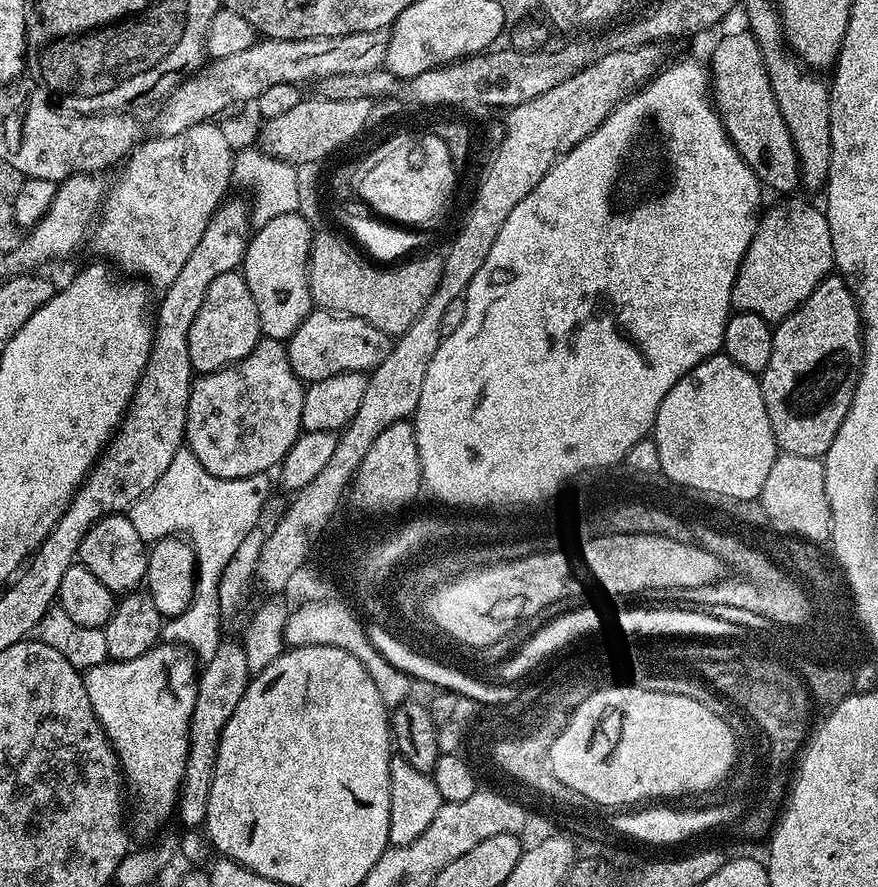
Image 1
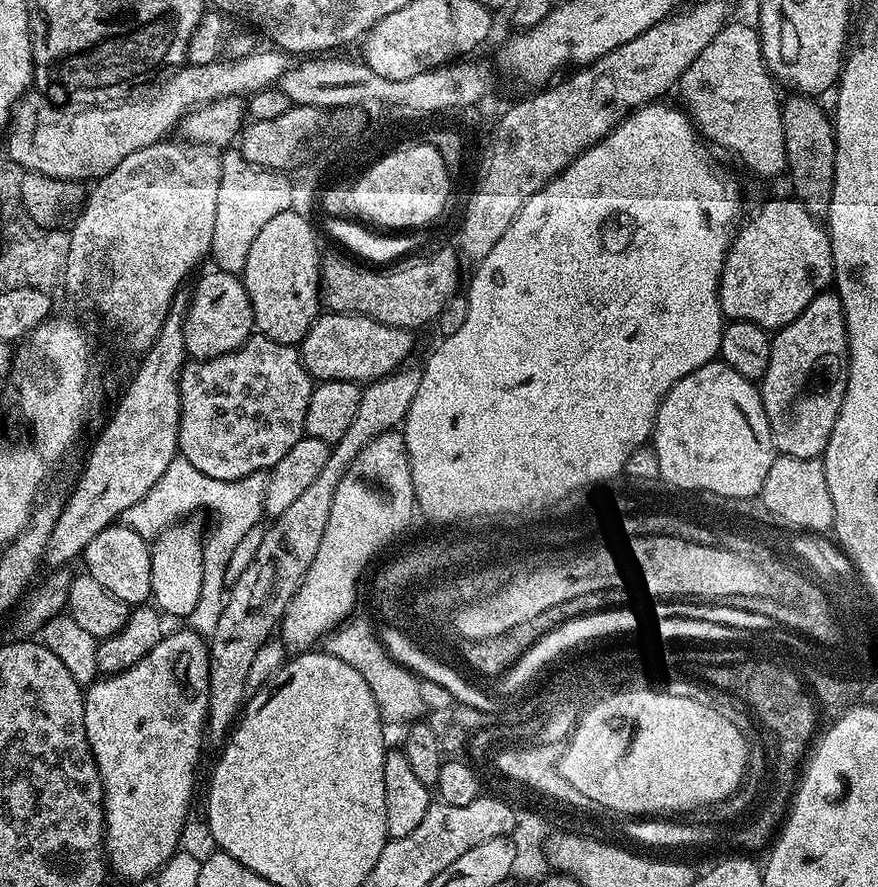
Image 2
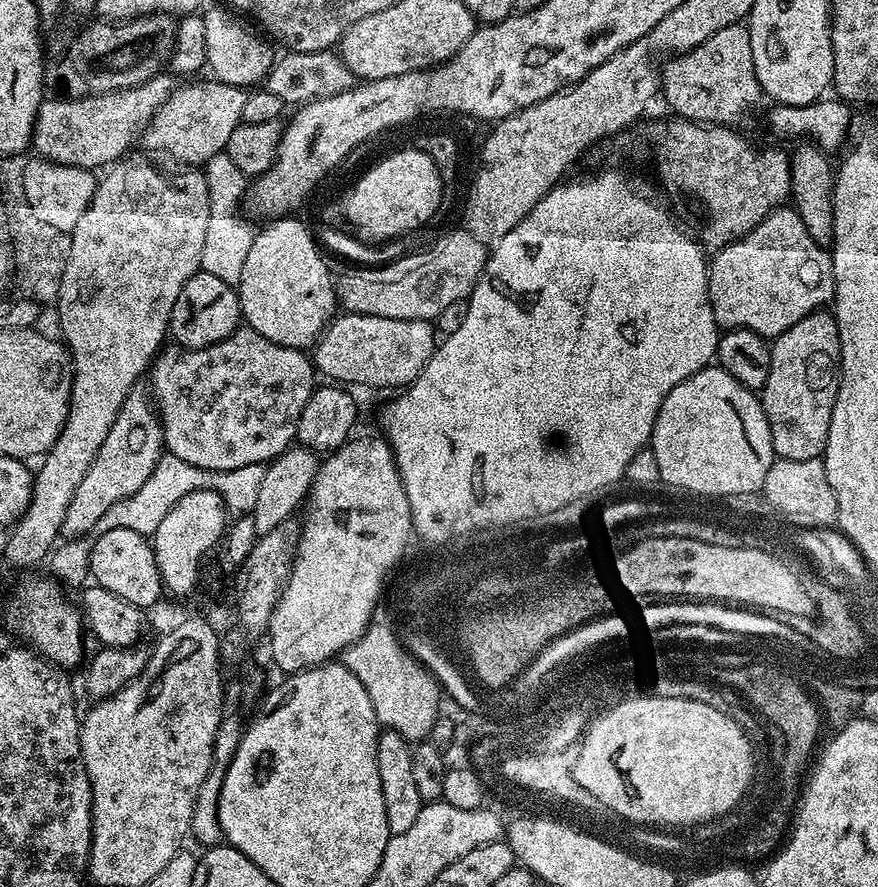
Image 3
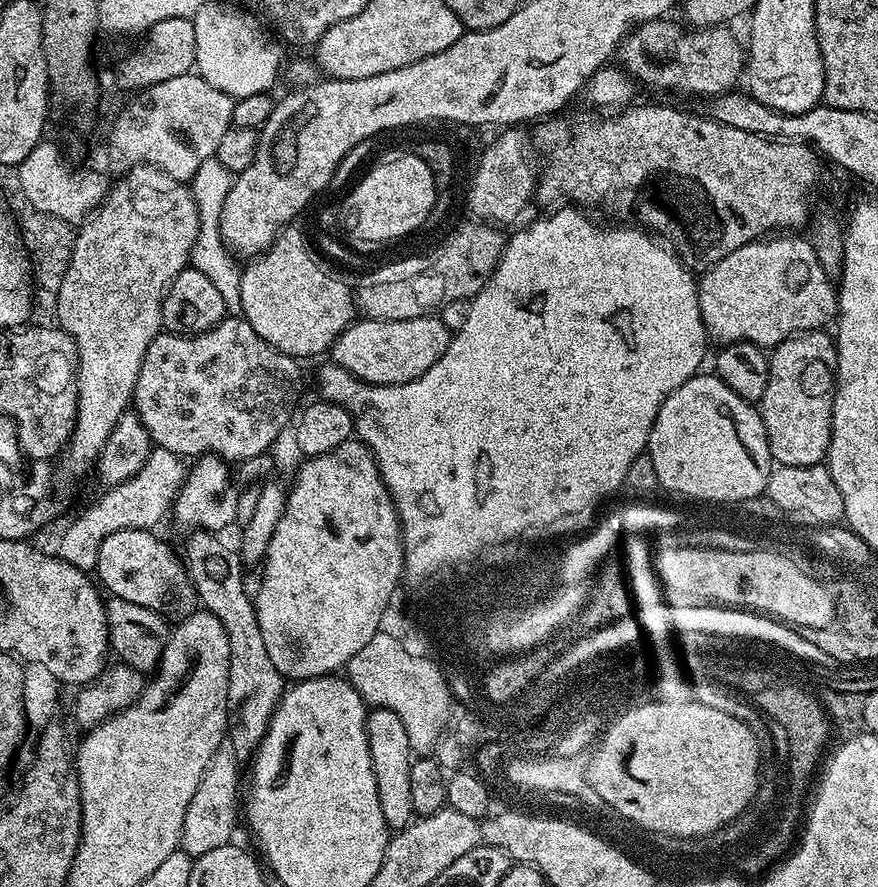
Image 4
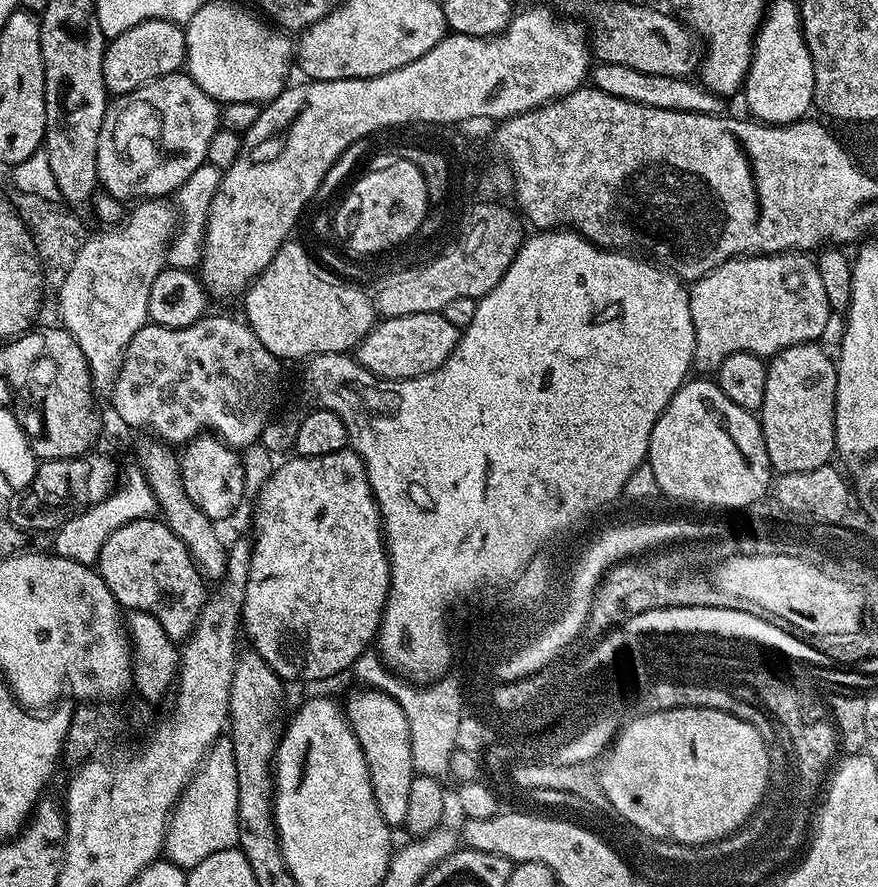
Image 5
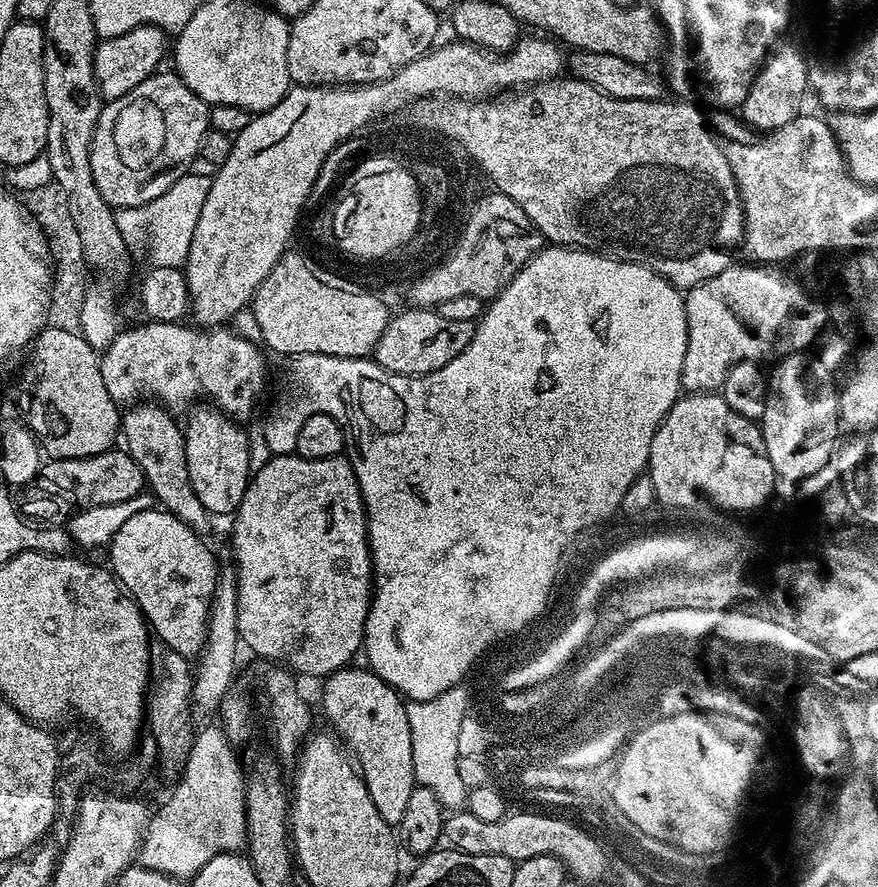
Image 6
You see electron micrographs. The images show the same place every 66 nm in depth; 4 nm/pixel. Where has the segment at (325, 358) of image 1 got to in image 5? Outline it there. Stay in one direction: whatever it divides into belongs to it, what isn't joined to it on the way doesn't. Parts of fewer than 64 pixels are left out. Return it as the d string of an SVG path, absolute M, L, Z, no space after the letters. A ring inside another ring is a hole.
M443 312L402 314L377 319L355 349L355 359L382 380L409 380L430 374L450 358L458 346L462 330L454 322L446 322Z

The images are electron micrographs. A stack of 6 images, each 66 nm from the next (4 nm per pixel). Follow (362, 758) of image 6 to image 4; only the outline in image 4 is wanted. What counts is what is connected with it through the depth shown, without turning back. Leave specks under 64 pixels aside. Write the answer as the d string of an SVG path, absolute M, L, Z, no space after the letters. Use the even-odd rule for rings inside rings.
M372 708L368 713L368 741L372 769L378 786L378 798L382 802L382 814L389 829L406 828L414 819L410 806L410 766L414 753L410 738L406 738L406 726L402 726L402 718L385 708Z

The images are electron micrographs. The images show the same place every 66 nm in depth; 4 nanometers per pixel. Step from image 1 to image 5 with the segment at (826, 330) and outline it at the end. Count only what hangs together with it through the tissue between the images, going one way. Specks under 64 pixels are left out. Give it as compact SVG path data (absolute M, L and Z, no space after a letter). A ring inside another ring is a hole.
M819 343L799 344L767 361L766 398L758 413L766 454L777 473L818 470L836 452L836 366Z

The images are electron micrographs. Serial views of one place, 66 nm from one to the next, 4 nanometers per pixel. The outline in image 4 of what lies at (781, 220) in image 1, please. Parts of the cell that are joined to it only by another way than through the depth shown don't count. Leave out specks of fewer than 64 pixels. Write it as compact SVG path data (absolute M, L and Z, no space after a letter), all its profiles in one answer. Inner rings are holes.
M780 234L775 238L752 240L707 269L698 280L698 306L702 310L702 322L709 341L716 343L717 340L717 345L723 346L745 340L771 350L797 332L820 330L827 320L828 323L835 321L838 288L828 279L826 270L822 270L807 238L800 234Z

